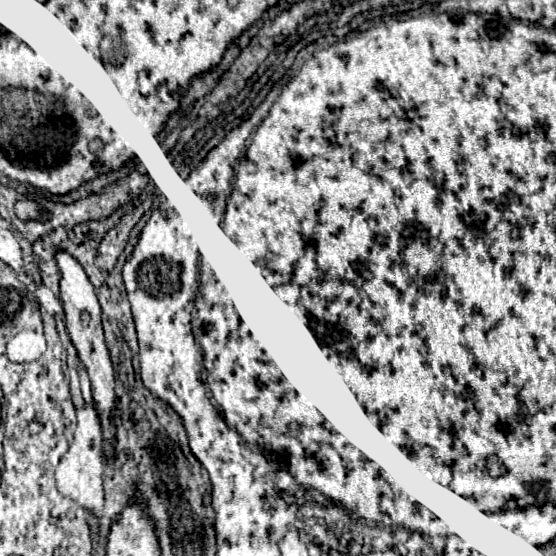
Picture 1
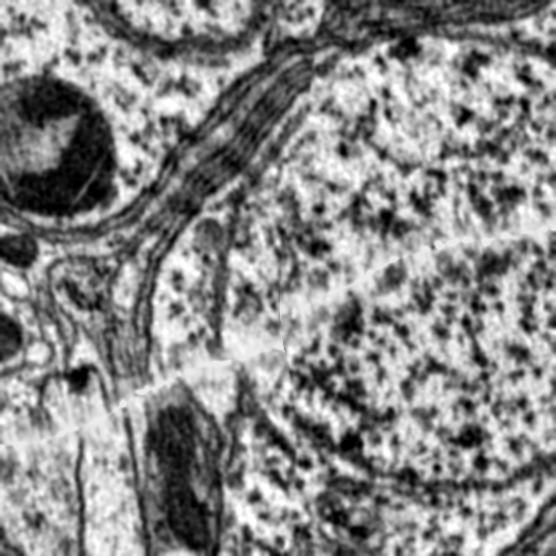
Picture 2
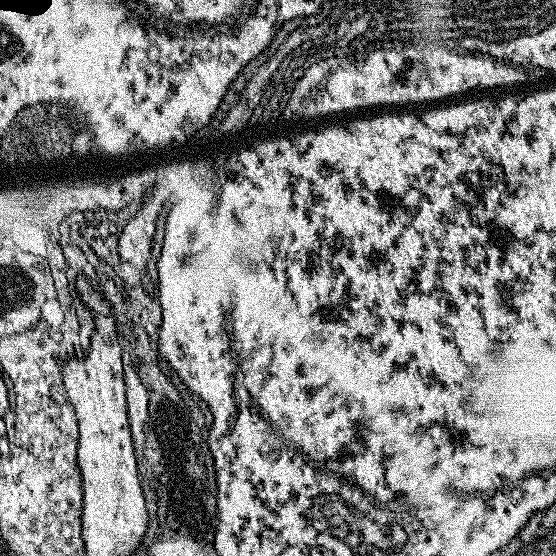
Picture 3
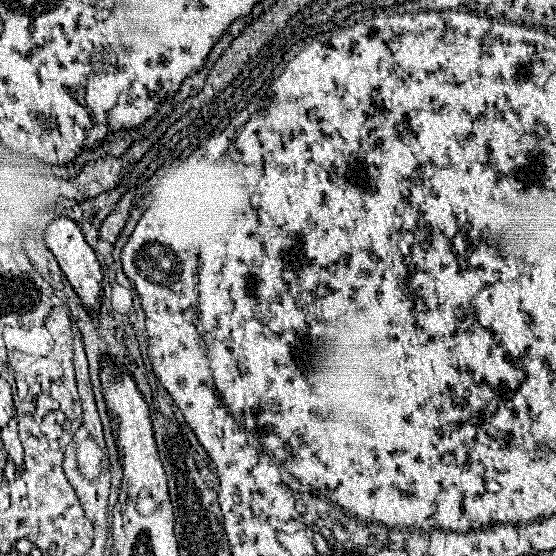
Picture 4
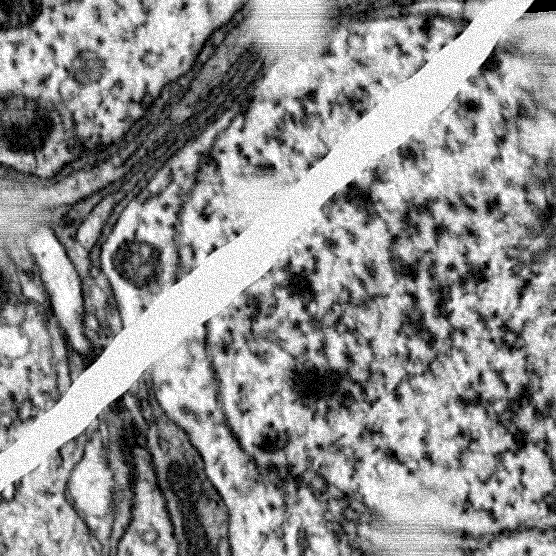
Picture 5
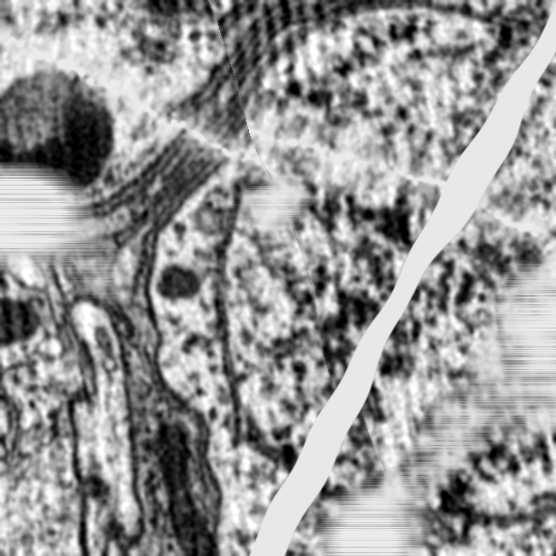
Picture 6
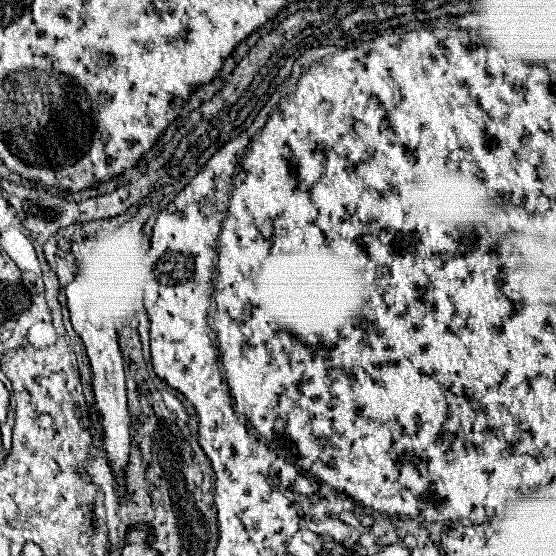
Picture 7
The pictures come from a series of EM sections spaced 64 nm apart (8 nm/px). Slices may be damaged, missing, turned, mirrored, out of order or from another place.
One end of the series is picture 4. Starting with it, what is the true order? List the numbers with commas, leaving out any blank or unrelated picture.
4, 5, 1, 7, 6, 3, 2

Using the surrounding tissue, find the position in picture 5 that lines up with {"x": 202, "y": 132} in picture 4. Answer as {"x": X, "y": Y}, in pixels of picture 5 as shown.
{"x": 179, "y": 132}

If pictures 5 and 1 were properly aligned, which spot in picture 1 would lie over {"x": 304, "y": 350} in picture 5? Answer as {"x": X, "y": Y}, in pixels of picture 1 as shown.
{"x": 314, "y": 305}

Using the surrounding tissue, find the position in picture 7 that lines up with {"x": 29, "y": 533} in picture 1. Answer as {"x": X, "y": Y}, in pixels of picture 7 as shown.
{"x": 43, "y": 520}

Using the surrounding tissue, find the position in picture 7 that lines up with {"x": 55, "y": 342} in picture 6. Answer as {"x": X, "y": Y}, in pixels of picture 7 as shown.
{"x": 50, "y": 326}

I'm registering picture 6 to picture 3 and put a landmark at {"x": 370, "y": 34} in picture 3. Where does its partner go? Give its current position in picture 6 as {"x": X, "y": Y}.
{"x": 342, "y": 3}

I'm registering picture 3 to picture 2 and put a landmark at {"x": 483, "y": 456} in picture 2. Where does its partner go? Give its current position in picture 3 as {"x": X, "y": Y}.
{"x": 464, "y": 457}

